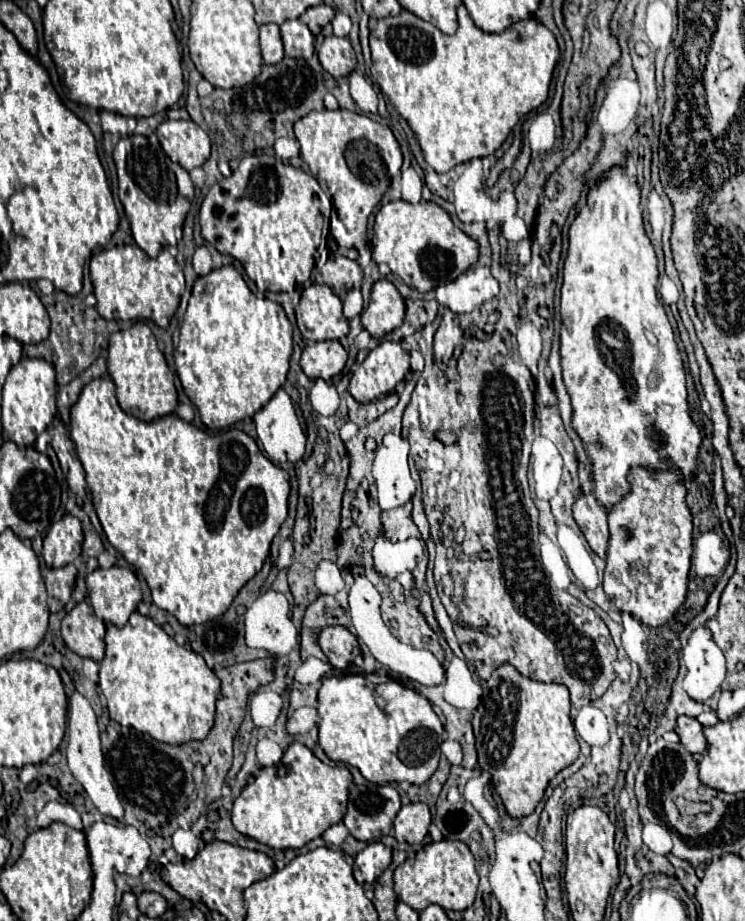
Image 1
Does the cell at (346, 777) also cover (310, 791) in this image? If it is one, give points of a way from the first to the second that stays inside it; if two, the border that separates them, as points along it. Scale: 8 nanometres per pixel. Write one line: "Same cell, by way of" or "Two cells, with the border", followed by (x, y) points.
Same cell, by way of (342, 784), (329, 791)

